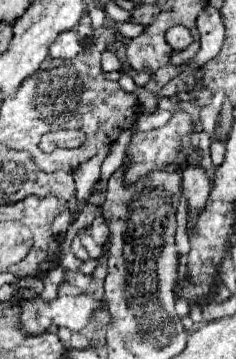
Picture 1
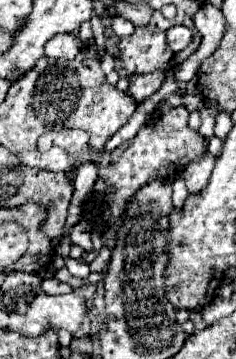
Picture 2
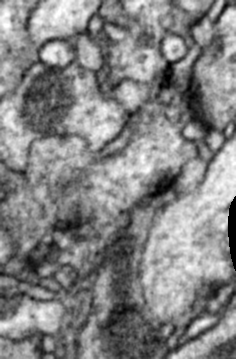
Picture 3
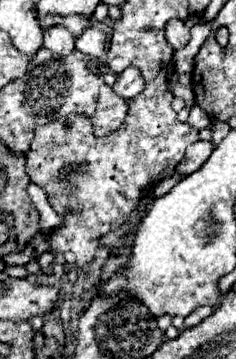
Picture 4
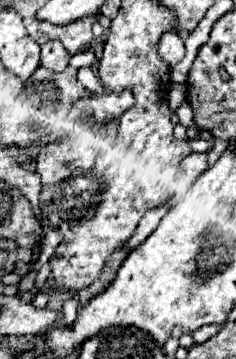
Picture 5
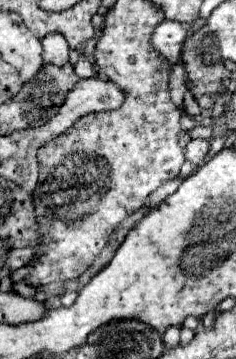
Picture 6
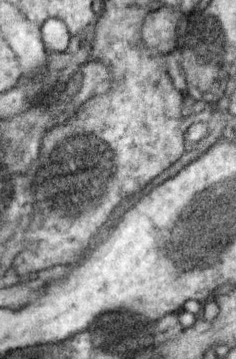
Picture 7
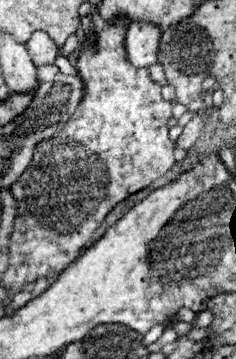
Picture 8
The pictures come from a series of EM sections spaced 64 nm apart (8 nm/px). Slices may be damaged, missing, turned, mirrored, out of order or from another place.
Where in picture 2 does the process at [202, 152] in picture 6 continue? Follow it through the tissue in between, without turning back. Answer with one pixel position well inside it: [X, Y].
[196, 175]

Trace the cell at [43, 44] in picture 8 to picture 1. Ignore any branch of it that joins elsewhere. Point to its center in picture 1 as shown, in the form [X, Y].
[69, 45]

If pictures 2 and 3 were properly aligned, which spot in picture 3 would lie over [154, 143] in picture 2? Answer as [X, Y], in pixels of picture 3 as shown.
[147, 153]

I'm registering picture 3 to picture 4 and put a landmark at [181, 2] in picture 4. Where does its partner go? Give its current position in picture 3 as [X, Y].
[175, 15]

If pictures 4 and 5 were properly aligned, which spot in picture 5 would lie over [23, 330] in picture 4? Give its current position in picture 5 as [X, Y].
[32, 350]

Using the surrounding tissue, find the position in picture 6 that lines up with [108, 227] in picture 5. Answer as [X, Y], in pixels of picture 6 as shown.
[108, 213]

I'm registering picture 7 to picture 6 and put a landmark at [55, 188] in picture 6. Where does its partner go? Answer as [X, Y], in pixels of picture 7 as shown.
[56, 173]

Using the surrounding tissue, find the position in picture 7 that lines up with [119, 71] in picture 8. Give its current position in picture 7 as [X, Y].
[131, 61]

